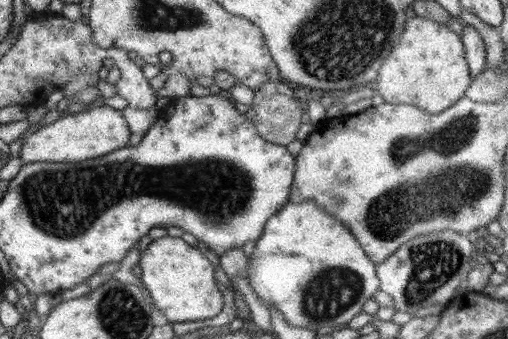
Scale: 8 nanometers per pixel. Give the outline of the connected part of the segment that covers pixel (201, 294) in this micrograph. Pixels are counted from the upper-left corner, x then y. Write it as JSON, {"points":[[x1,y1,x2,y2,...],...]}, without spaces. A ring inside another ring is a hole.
{"points":[[166,235,153,239,150,244,140,254,141,266,140,279,145,286,147,296,152,299,156,309,161,310,169,322,195,322,197,320,207,320,215,318,223,308,223,295,221,289,215,283,214,267,197,246,189,245,181,237,171,237]]}

